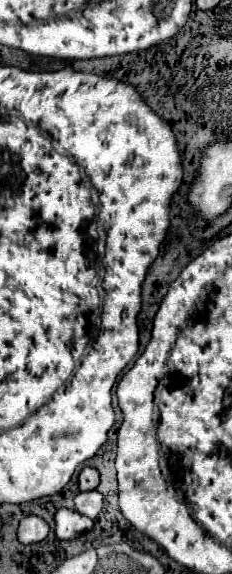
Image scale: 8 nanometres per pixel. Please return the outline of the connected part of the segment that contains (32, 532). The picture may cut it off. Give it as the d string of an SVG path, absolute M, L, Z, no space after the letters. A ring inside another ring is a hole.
M26 516L18 526L18 540L22 544L36 544L48 536L48 524L40 516Z

